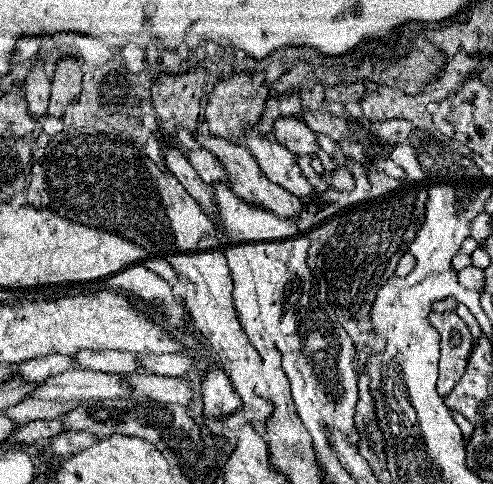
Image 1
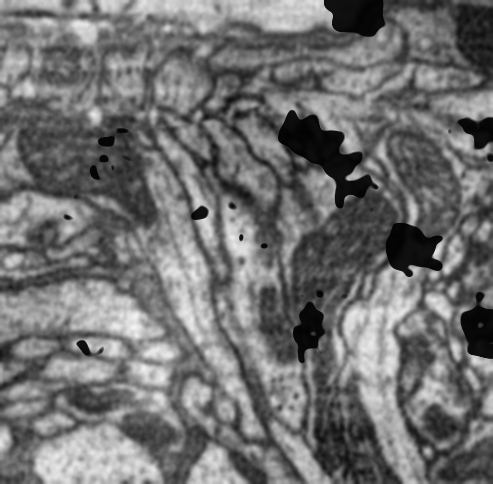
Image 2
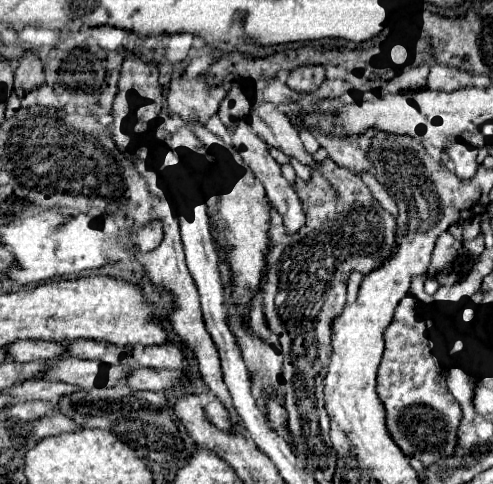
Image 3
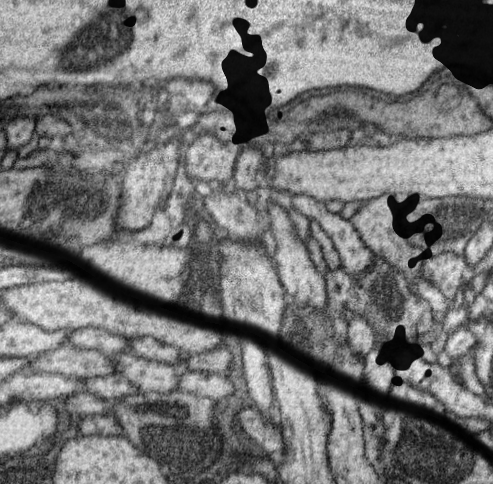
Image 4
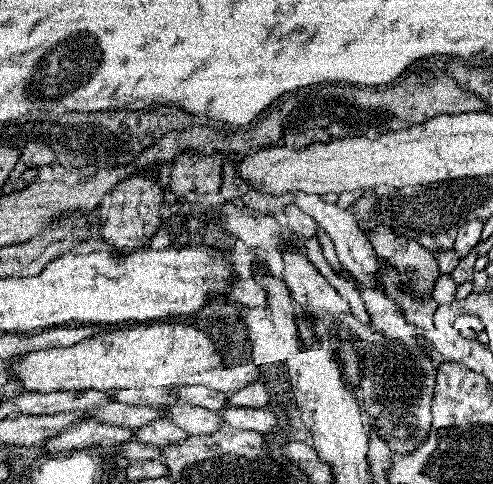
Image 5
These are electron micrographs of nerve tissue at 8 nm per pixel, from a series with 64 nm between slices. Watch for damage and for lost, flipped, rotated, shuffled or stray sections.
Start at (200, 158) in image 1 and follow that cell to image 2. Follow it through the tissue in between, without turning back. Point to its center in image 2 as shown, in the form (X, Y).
(195, 140)

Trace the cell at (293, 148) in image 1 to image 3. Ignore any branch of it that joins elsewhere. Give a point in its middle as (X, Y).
(267, 120)

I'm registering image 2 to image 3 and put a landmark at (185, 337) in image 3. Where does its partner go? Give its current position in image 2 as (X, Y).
(201, 336)

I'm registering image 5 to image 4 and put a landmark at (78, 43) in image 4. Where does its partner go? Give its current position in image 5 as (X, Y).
(53, 62)

